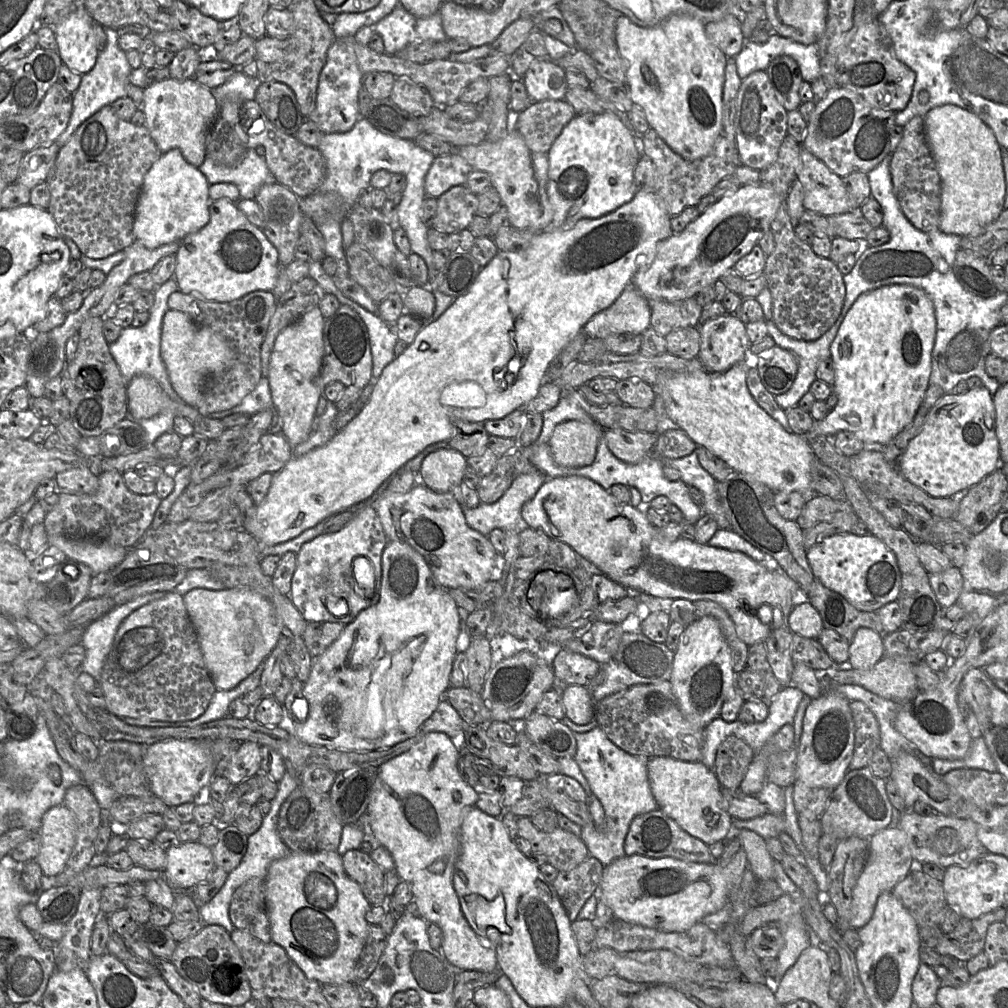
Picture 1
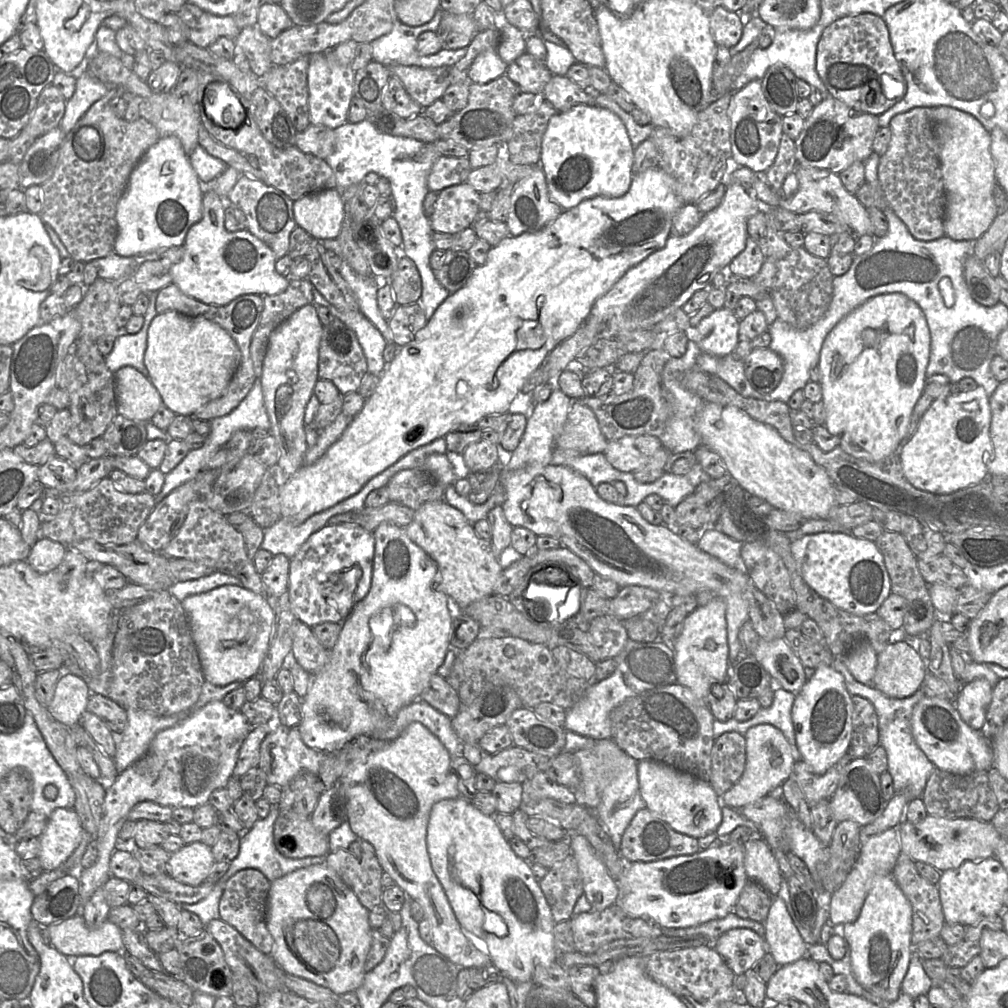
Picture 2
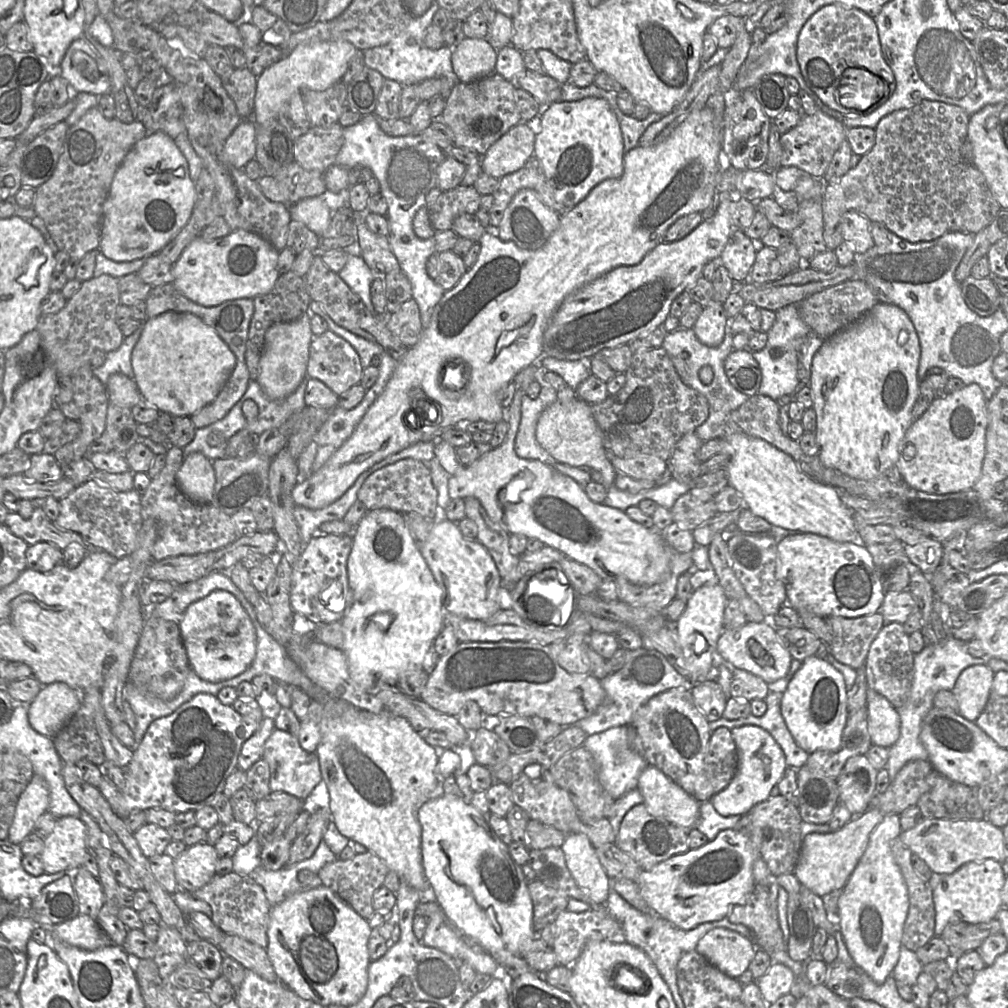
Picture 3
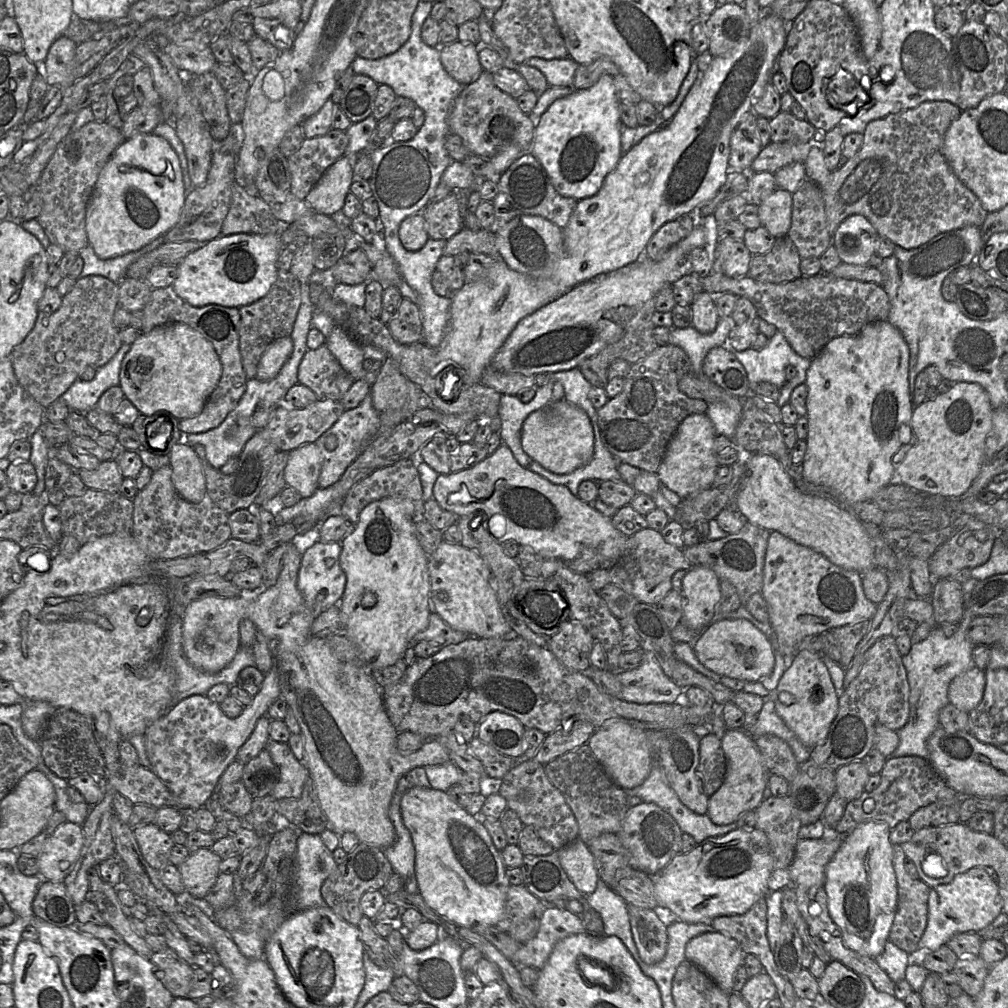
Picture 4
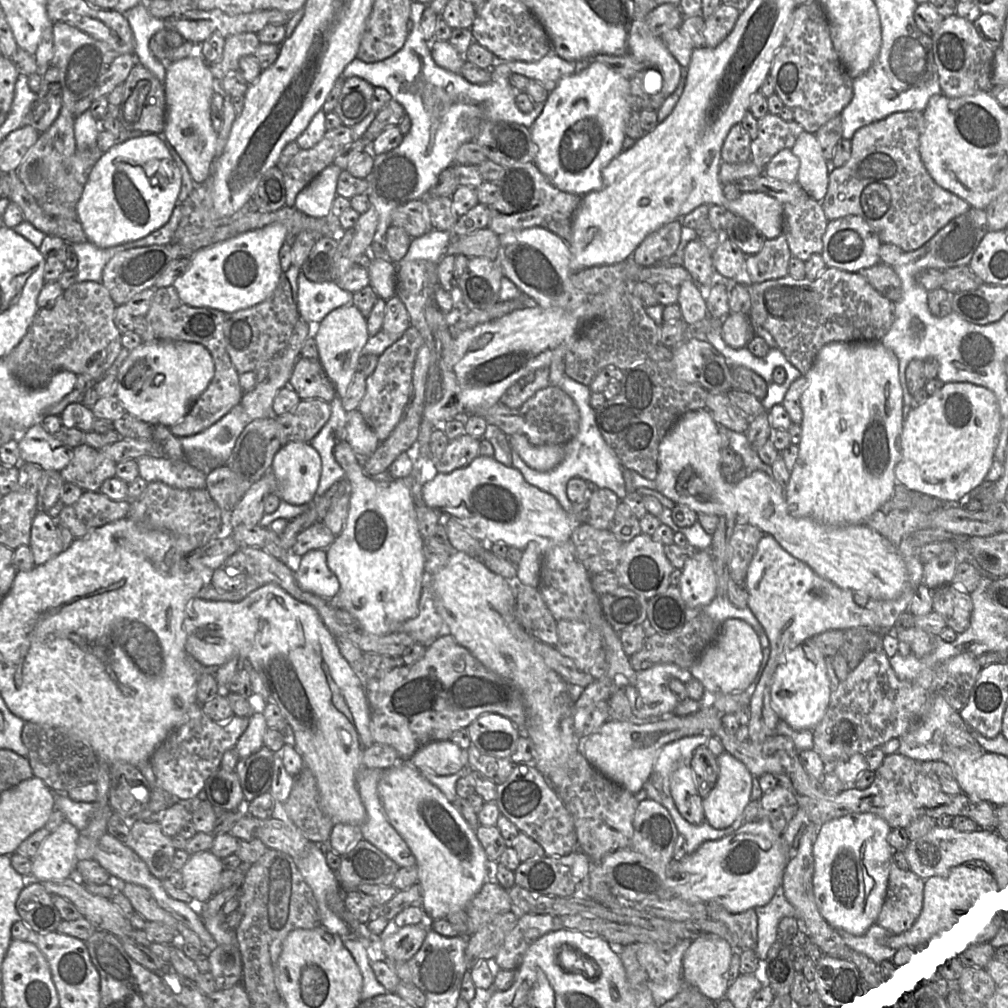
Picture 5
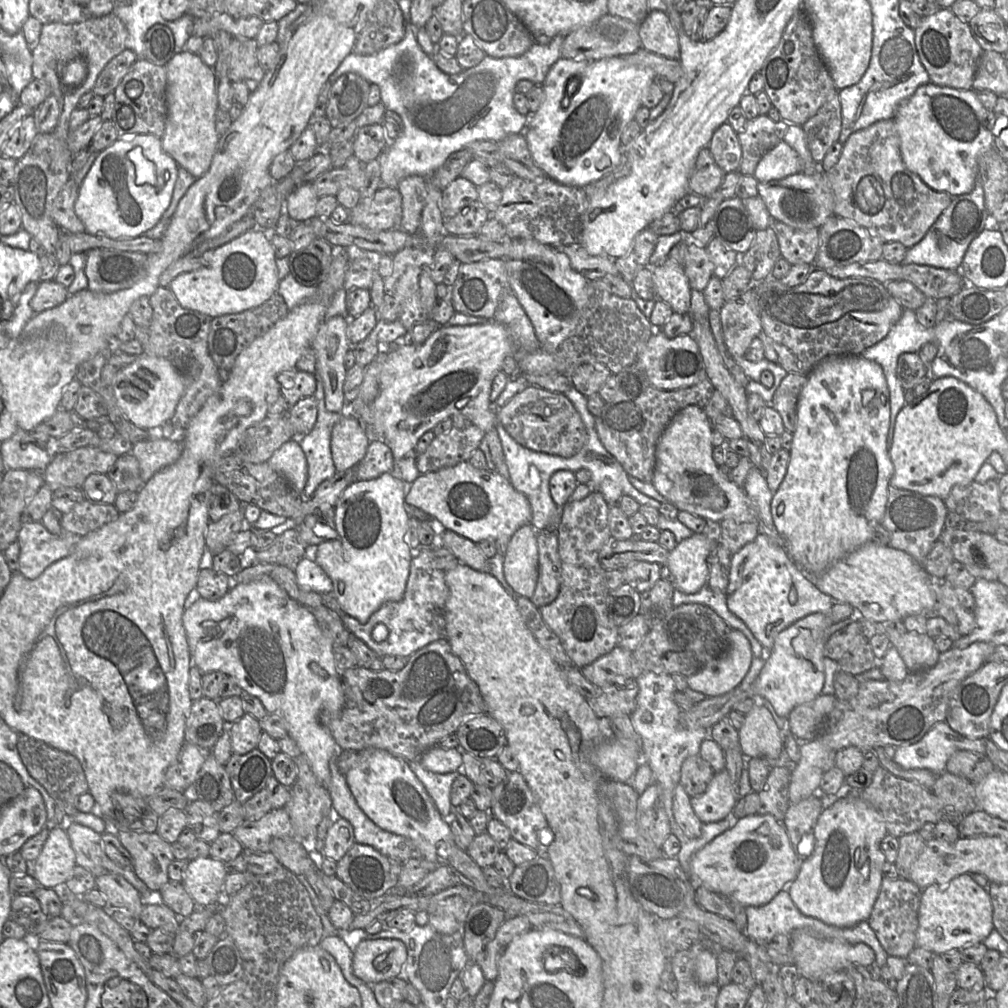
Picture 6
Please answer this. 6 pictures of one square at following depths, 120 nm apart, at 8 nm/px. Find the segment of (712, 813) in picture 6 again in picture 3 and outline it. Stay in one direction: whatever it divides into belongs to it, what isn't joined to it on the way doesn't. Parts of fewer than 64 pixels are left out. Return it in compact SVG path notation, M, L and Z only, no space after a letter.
M742 726L735 727L730 732L737 748L737 771L729 785L711 798L711 803L716 811L724 817L748 814L757 804L767 800L772 788L776 786L788 768L783 750L766 730L757 726Z

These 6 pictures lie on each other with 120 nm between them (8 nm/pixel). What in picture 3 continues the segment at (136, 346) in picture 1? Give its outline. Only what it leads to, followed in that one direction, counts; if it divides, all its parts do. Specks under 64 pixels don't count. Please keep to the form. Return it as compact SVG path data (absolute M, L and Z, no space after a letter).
M148 320L142 321L140 327L128 337L124 337L121 345L106 356L104 363L96 369L93 369L93 374L104 384L107 385L112 374L122 373L133 379L133 369L131 365L131 354L133 348L138 342L145 323Z

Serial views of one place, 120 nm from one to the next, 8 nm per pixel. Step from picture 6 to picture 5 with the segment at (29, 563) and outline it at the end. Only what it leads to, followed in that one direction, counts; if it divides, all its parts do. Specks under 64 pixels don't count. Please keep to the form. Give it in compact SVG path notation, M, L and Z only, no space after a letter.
M38 512L31 526L29 547L32 550L35 566L47 561L64 551L57 533L57 521L48 512Z

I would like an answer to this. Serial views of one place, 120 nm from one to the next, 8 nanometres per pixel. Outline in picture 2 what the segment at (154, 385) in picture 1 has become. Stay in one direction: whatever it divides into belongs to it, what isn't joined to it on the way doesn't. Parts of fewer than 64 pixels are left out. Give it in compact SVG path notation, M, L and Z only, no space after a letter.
M122 367L114 373L114 377L119 415L134 421L149 422L164 406L160 393L150 379L137 369Z

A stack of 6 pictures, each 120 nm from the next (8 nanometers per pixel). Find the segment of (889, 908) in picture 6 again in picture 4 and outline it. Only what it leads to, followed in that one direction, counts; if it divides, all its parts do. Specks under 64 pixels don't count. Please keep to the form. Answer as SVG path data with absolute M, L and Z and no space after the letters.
M901 845L893 846L893 866L897 879L898 901L895 917L889 933L889 941L912 955L919 950L919 941L928 922L928 899L930 887L920 879L913 879L905 868L907 856Z

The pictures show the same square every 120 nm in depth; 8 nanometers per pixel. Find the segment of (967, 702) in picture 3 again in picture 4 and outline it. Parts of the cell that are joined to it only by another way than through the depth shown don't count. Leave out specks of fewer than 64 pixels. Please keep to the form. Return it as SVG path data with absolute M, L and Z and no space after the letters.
M973 667L962 672L949 686L949 703L969 713L982 700L985 683L984 669Z

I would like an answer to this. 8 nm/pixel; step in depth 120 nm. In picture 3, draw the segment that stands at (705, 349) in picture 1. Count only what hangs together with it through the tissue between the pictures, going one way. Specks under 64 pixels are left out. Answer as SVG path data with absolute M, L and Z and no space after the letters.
M713 300L703 308L696 320L693 331L700 342L706 346L720 345L730 325L721 303Z

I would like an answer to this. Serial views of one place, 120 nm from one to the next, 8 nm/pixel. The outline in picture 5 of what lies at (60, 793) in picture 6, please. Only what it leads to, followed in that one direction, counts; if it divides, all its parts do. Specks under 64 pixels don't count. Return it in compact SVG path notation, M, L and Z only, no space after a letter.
M26 722L22 729L21 739L28 749L27 758L33 776L43 780L51 790L67 793L74 787L96 783L99 759L88 742L78 735L44 724Z

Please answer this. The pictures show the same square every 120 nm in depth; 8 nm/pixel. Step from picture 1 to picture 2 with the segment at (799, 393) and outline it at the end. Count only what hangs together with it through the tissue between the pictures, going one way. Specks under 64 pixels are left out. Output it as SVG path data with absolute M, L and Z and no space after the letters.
M826 313L811 327L805 330L798 330L781 319L777 318L767 328L771 340L768 348L777 353L783 362L783 375L778 386L768 394L768 400L781 401L787 403L792 394L800 389L803 389L809 382L810 370L818 365L820 351L826 336L836 326L839 321L827 318Z

